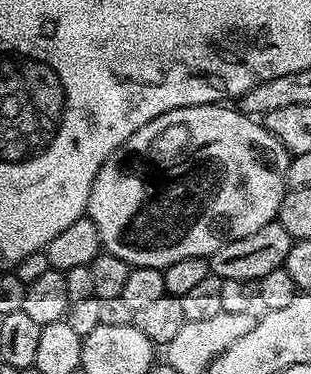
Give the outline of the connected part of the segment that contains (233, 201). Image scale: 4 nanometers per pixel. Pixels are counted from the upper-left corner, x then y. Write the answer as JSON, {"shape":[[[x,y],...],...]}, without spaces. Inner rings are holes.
{"shape":[[[218,103],[170,110],[158,118],[154,118],[146,126],[142,126],[142,130],[135,132],[121,148],[114,154],[110,154],[110,158],[102,165],[94,178],[86,215],[92,219],[94,226],[98,226],[98,238],[103,251],[122,258],[122,262],[132,265],[133,268],[163,270],[181,258],[194,258],[195,256],[208,258],[226,242],[246,238],[246,234],[254,234],[254,230],[262,230],[262,226],[273,223],[279,217],[289,159],[290,154],[284,149],[282,142],[278,142],[278,138],[274,138],[274,134],[270,134],[270,130],[266,130],[259,119],[246,116],[235,107]]]}

